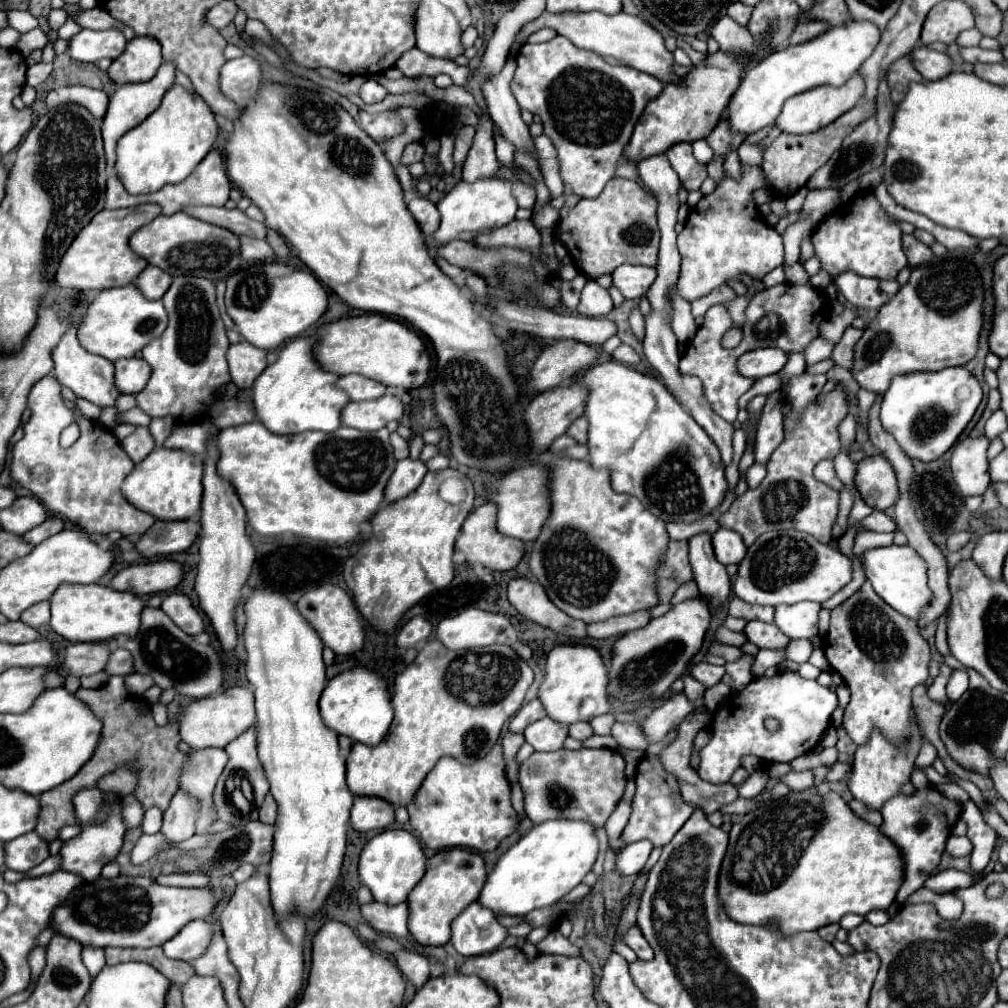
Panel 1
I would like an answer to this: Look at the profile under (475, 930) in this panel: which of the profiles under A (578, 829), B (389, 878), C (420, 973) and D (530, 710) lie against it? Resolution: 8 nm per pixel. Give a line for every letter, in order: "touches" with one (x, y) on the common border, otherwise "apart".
A: touches (487, 908)
B: apart
C: apart
D: apart

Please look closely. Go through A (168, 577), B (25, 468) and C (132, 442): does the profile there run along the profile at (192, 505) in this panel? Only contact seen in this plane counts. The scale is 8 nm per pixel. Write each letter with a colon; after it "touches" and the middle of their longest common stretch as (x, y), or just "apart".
A: apart
B: touches (130, 501)
C: touches (145, 457)

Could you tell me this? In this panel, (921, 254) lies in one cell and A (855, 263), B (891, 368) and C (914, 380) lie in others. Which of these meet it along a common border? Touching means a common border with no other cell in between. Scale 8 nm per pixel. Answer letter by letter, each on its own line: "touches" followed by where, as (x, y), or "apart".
A: touches (903, 251)
B: touches (924, 265)
C: apart

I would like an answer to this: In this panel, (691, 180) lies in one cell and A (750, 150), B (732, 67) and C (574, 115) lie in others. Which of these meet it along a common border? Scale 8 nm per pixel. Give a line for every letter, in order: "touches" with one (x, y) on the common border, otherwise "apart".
A: apart
B: touches (677, 143)
C: apart

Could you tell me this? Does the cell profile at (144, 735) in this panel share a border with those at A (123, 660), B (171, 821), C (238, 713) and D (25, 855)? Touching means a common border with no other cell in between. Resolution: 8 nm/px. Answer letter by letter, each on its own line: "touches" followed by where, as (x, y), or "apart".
A: touches (117, 674)
B: touches (170, 800)
C: touches (178, 731)
D: touches (40, 836)

